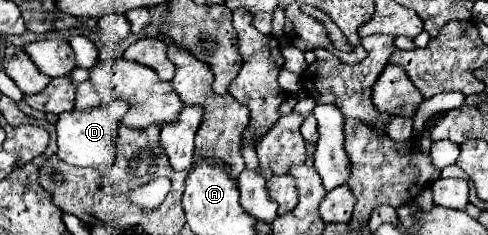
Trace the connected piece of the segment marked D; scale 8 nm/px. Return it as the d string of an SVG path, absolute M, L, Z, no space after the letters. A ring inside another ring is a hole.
M113 101L109 105L99 105L91 111L71 111L61 113L55 125L57 129L57 157L69 165L95 167L113 161L117 145L117 125L127 111L125 101Z

